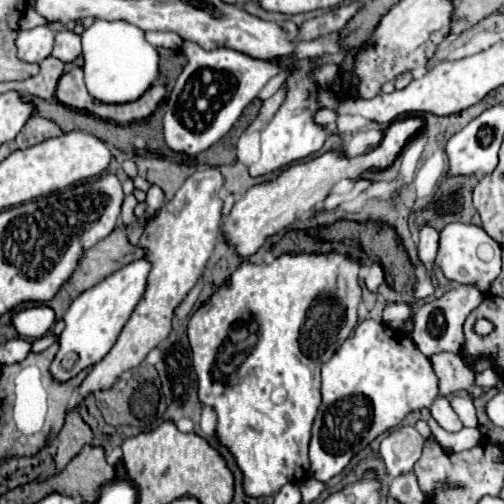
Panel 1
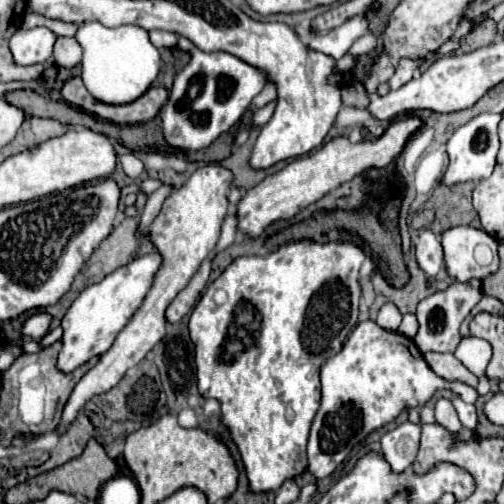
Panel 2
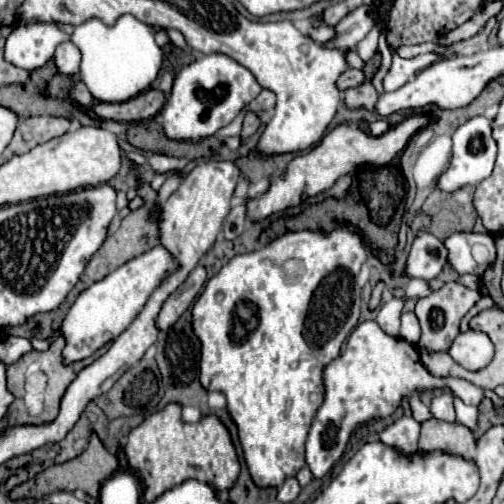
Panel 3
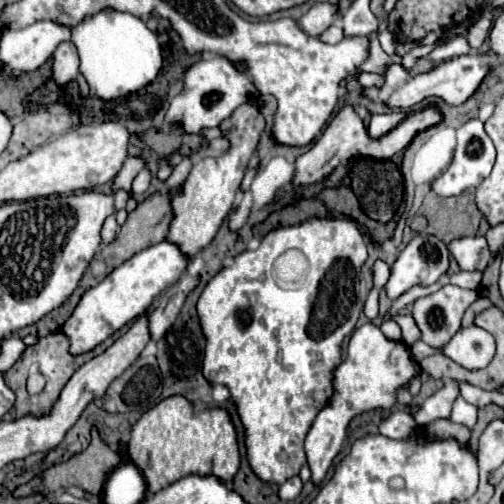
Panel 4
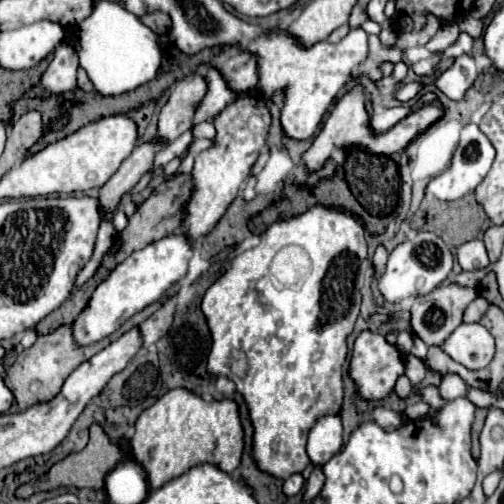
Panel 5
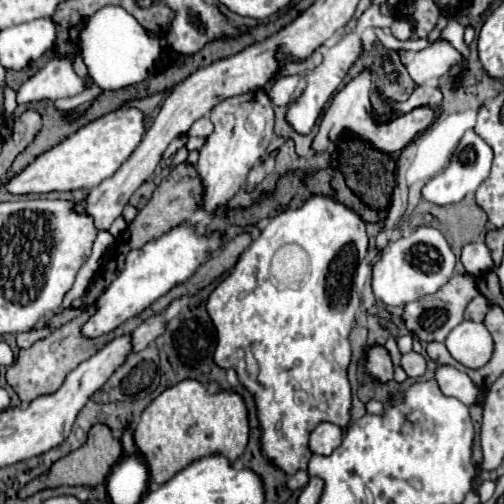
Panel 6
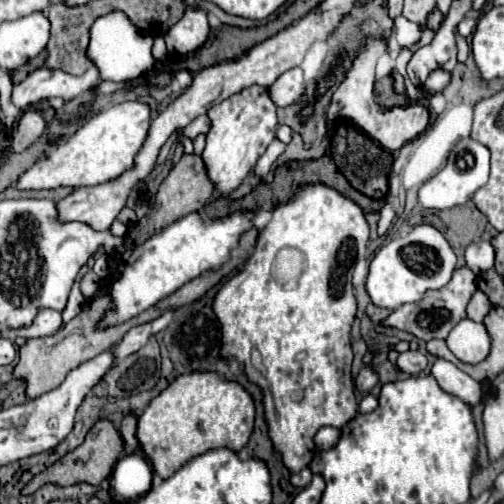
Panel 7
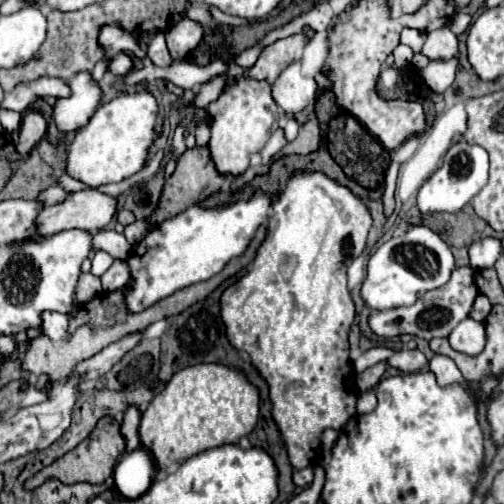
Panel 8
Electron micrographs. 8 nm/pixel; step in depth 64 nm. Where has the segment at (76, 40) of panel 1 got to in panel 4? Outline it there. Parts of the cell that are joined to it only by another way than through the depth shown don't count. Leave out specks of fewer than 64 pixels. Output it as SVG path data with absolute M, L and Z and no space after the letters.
M64 42L56 48L52 70L54 70L52 78L60 86L76 78L76 74L78 74L78 52L76 52L76 46L72 42Z

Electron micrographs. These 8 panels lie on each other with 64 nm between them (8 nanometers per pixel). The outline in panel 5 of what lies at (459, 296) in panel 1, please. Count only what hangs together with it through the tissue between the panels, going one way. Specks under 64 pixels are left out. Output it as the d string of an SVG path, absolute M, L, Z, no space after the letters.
M458 284L440 286L426 296L418 296L410 308L412 314L412 330L422 338L428 346L442 346L444 340L462 324L462 314L466 306L478 296L474 288L464 288Z

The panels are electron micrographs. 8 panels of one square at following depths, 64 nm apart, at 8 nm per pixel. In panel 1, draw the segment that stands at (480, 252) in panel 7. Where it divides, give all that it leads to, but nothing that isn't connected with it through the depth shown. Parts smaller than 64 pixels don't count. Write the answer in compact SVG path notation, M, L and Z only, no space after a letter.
M454 222L444 226L444 230L440 232L436 268L440 268L448 280L454 280L464 286L480 288L482 294L488 294L488 284L492 284L492 280L496 280L496 276L500 274L500 264L502 264L500 254L502 254L502 248L498 246L496 240L492 240L484 232L484 228L474 224Z

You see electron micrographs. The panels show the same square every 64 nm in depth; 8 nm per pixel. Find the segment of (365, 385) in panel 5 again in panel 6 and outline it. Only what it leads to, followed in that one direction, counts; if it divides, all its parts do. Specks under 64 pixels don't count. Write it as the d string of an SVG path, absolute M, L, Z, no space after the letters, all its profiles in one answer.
M374 344L364 352L364 370L376 382L394 380L394 362L386 346Z

